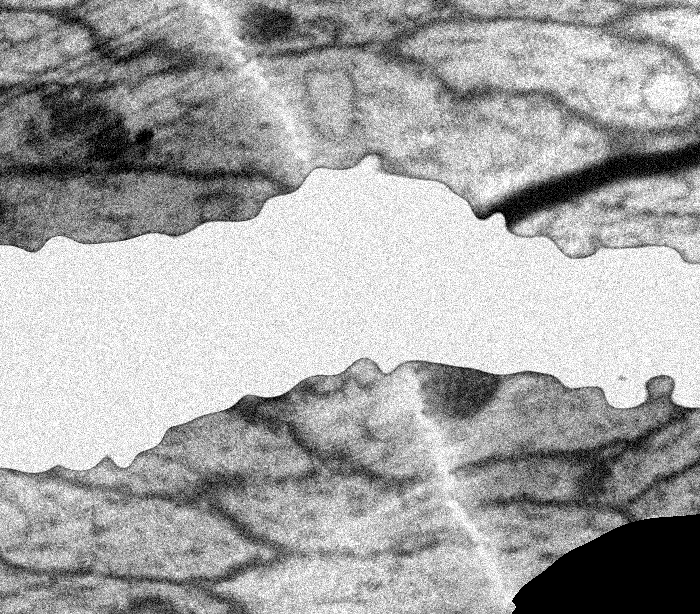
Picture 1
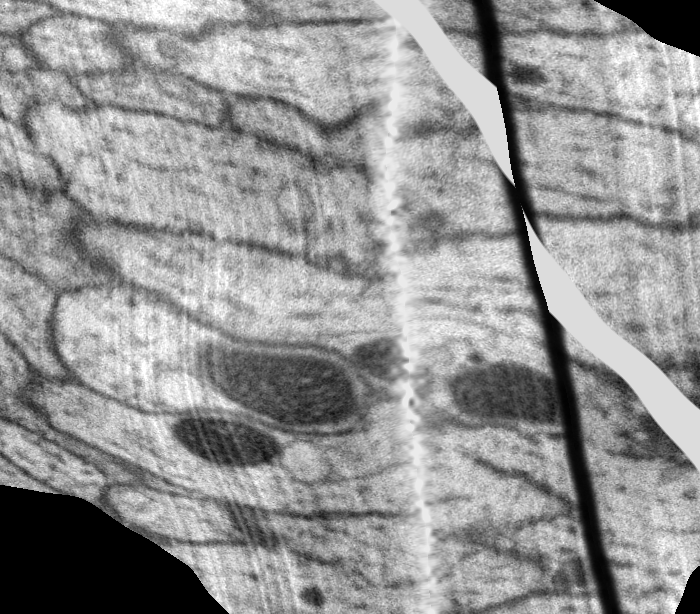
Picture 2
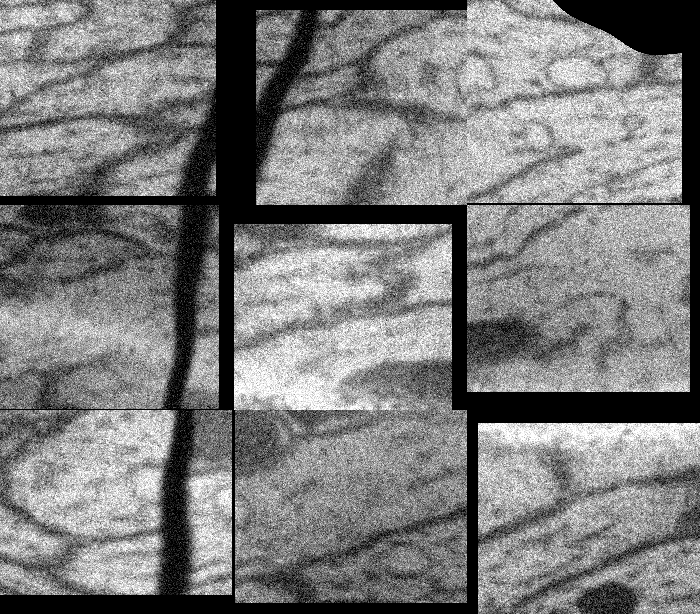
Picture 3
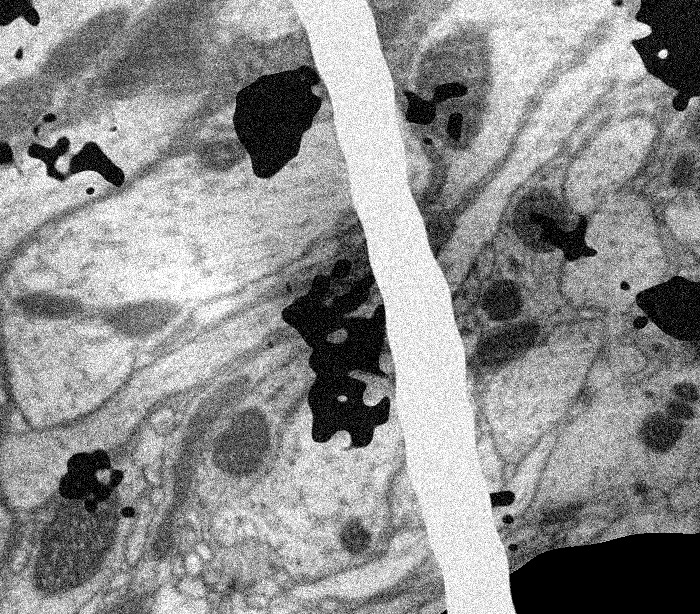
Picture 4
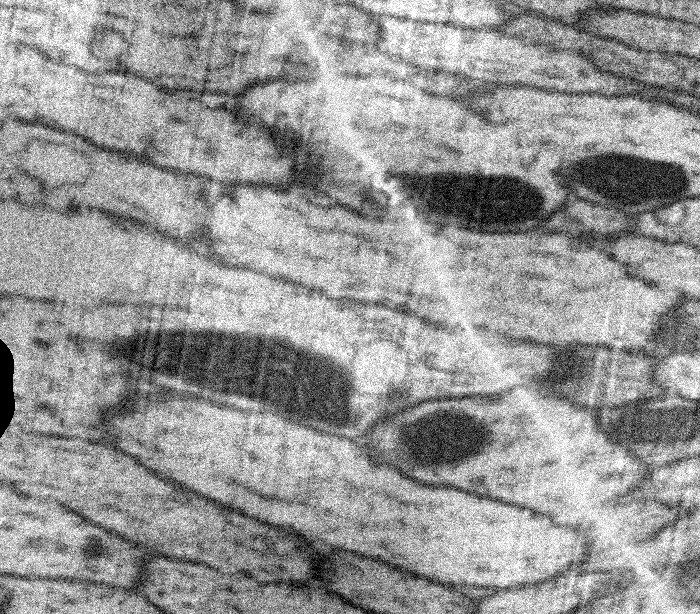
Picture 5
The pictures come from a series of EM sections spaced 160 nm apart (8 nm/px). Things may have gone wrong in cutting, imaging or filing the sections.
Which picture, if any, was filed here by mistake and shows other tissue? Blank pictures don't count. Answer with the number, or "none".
4

